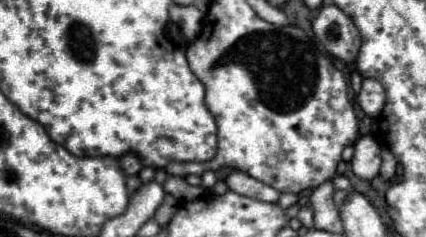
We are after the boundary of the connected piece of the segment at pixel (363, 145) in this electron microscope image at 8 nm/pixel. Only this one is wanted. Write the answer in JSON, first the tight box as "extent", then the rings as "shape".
{"extent":[351,136,381,182],"shape":[[[361,136],[355,142],[355,154],[351,160],[351,168],[355,176],[371,182],[379,176],[381,170],[381,146],[373,136]]]}

